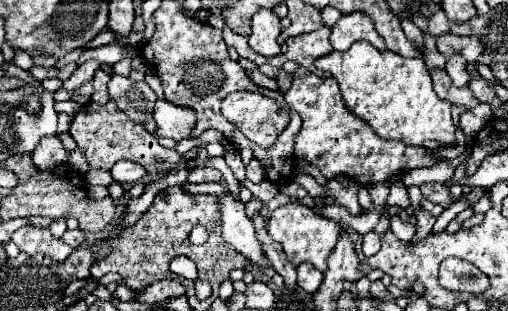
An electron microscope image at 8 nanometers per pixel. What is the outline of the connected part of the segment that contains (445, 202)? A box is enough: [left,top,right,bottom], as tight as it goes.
[421,183,453,207]

